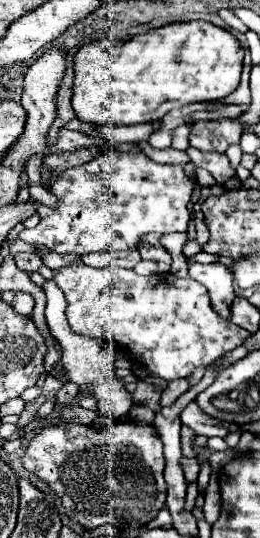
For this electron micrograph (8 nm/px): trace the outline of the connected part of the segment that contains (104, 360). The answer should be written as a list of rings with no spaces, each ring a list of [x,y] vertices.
[[[45,281],[41,289],[43,289],[45,297],[47,297],[47,307],[45,307],[47,325],[51,329],[51,335],[57,339],[57,343],[63,349],[63,357],[61,357],[59,365],[51,371],[51,377],[57,377],[59,367],[63,367],[67,371],[65,383],[73,381],[73,383],[77,383],[81,387],[89,387],[91,389],[91,395],[97,399],[97,413],[101,417],[121,419],[123,415],[127,415],[131,411],[133,395],[127,391],[127,385],[117,377],[117,367],[115,367],[117,347],[113,347],[111,343],[87,339],[87,337],[71,331],[71,325],[69,325],[67,315],[65,315],[65,309],[67,309],[65,295],[59,291],[59,287],[53,281]]]

